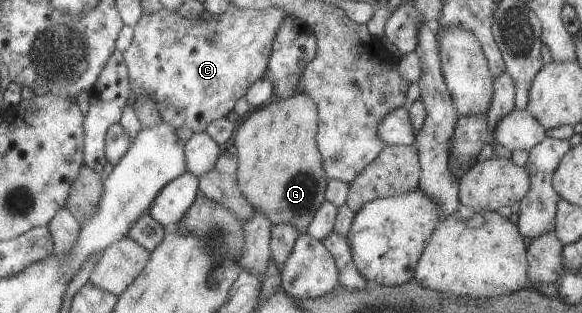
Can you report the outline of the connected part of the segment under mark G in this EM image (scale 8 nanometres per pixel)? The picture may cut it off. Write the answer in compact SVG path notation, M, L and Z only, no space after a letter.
M300 93L286 100L266 103L261 109L251 110L246 120L234 131L233 146L237 150L236 175L240 193L255 210L265 216L271 226L291 225L299 235L307 233L307 225L325 200L323 193L328 182L315 142L317 119L317 109L313 101Z

